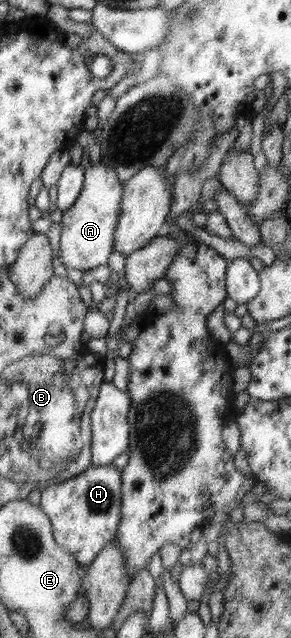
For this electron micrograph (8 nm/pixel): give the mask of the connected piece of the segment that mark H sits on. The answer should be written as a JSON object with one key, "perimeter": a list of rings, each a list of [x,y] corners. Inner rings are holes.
{"perimeter":[[[112,463],[89,466],[83,473],[61,483],[46,484],[41,489],[40,508],[53,522],[55,541],[80,565],[93,563],[117,535],[122,519],[122,472]]]}

